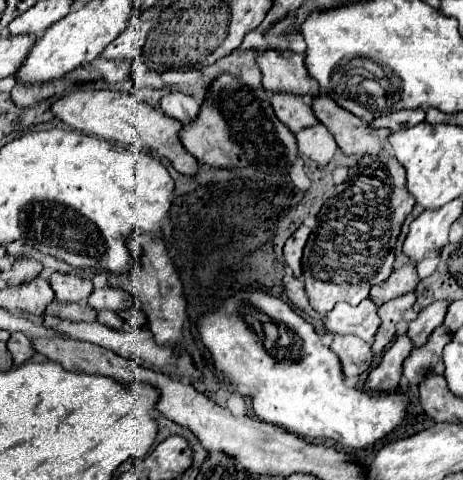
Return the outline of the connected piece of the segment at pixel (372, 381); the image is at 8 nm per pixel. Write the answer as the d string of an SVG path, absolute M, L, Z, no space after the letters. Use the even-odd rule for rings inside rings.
M400 335L384 353L380 365L368 375L364 387L370 393L392 393L400 385L402 361L412 351L412 343L406 335Z

